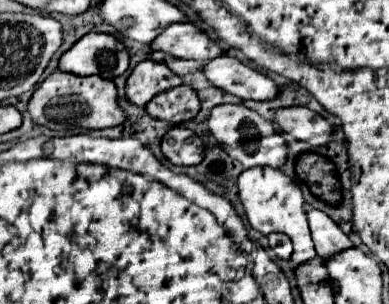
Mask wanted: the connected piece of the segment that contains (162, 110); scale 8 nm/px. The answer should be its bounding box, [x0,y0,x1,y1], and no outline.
[146,85,200,123]

